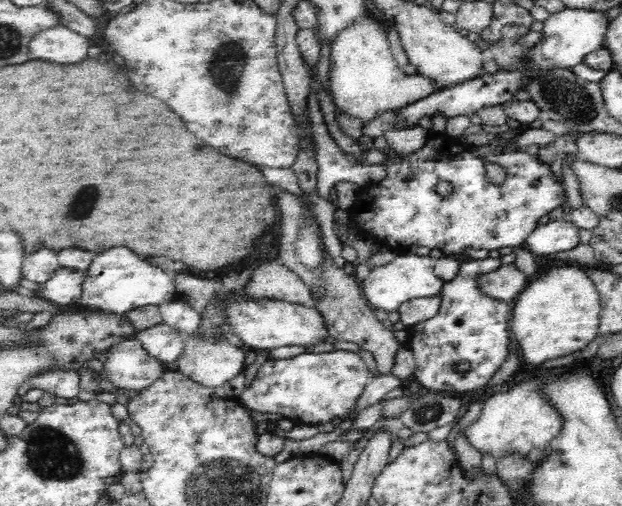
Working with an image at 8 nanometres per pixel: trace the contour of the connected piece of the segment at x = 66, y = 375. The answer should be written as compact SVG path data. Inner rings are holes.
M46 368L38 370L38 374L30 374L16 390L18 396L24 396L33 388L40 388L46 393L54 394L59 401L75 400L79 392L78 371L60 368Z

